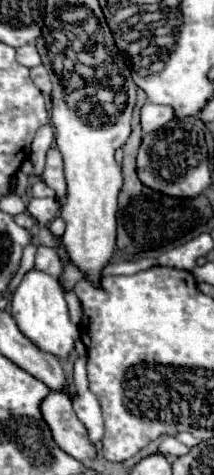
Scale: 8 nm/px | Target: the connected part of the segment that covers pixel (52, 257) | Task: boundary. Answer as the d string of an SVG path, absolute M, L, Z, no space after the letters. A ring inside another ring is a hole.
M40 245L38 253L36 253L36 269L40 269L42 273L48 273L52 277L58 277L60 271L62 271L58 253L54 249L50 249L50 247Z

